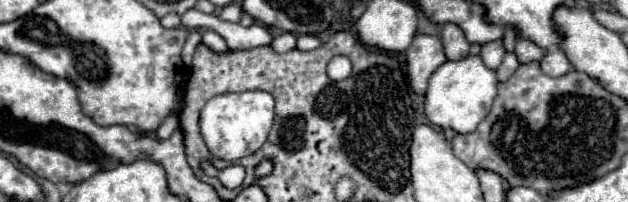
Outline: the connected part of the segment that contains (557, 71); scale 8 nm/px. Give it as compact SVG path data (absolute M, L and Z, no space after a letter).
M549 48L547 56L541 60L541 70L553 78L559 78L571 70L571 64L567 62L567 56L561 48Z

